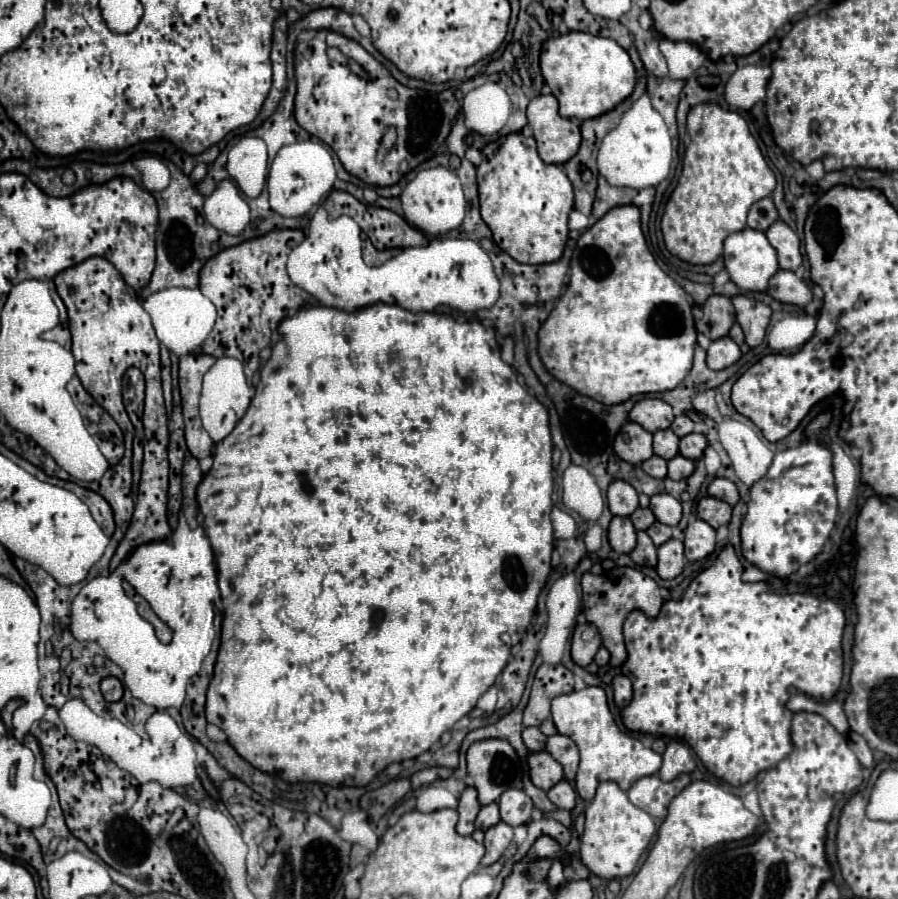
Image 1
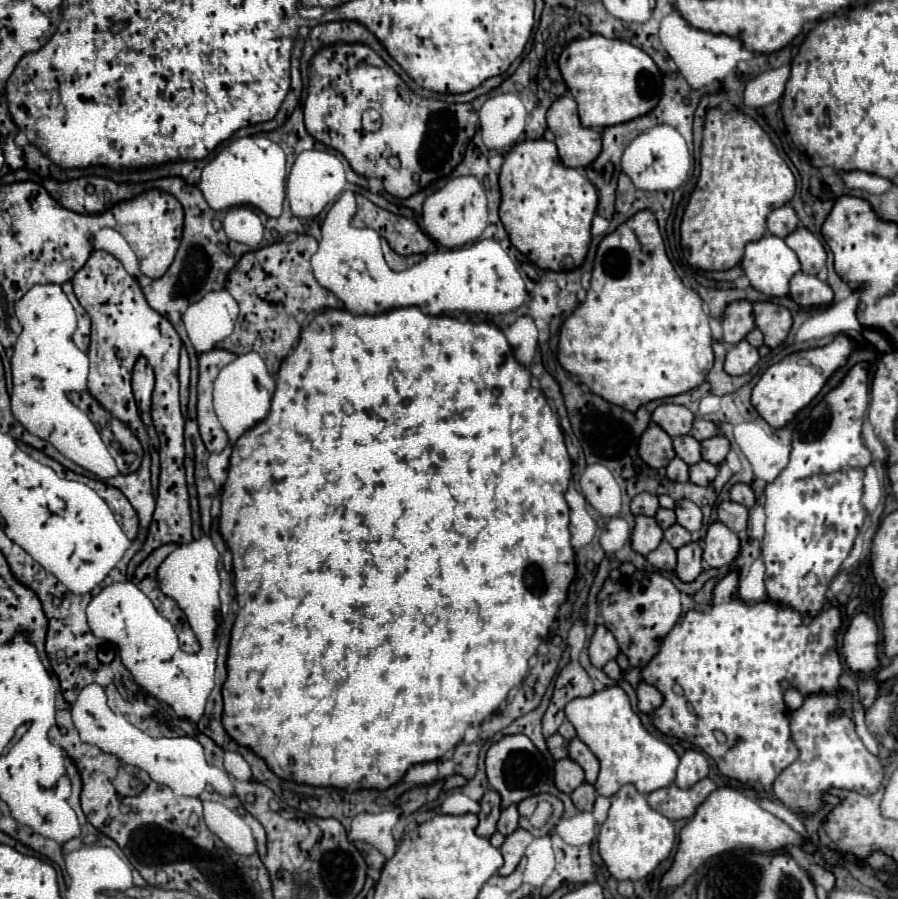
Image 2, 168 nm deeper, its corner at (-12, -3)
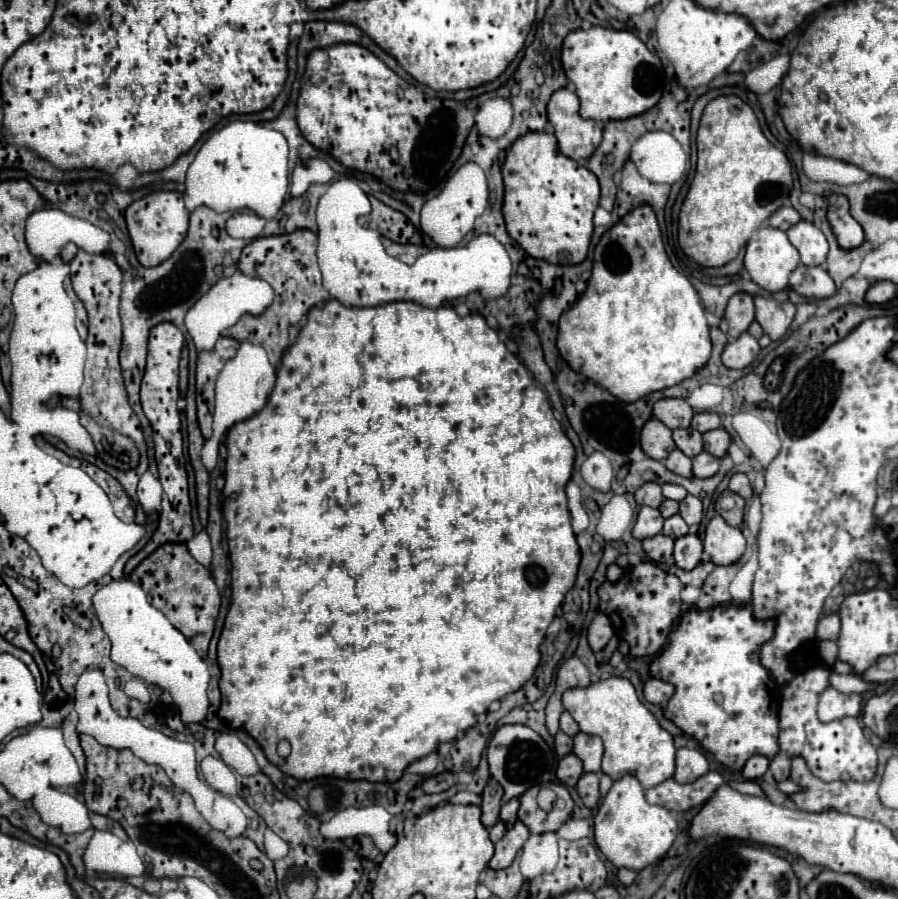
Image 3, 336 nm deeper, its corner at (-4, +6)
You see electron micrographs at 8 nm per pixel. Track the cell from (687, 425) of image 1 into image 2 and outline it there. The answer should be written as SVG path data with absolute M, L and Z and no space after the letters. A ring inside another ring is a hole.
M697 418L695 424L693 424L693 430L691 430L691 436L697 438L699 442L713 438L717 434L719 434L719 426L715 422L709 422L709 420L703 420L703 418Z

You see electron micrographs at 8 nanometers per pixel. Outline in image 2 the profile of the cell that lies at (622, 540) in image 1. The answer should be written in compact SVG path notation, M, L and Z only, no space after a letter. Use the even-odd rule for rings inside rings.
M649 516L635 518L635 528L631 536L631 544L635 552L647 556L651 550L659 546L661 540L663 540L663 528L657 524L655 518L649 518Z

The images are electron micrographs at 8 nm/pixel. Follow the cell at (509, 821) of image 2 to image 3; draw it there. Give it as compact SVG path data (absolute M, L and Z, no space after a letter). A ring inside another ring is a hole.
M513 799L513 801L507 801L503 807L501 807L501 813L499 813L499 819L507 825L507 829L517 821L517 809L519 809L519 799Z

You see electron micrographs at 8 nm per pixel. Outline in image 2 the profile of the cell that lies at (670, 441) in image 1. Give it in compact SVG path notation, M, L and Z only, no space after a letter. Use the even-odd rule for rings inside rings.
M677 436L673 438L673 446L675 446L675 452L681 460L685 460L689 466L691 464L697 464L701 460L701 442L695 440L693 436Z

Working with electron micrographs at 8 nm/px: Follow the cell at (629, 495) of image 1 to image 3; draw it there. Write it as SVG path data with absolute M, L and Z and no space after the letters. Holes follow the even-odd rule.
M645 483L635 491L635 501L637 505L649 505L649 507L659 507L663 501L661 495L661 485L657 483Z

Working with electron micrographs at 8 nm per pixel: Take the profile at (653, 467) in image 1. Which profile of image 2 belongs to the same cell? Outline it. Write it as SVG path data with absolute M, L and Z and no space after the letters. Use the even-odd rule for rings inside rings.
M675 456L673 462L669 462L667 466L667 478L675 482L689 482L689 466L681 458Z

